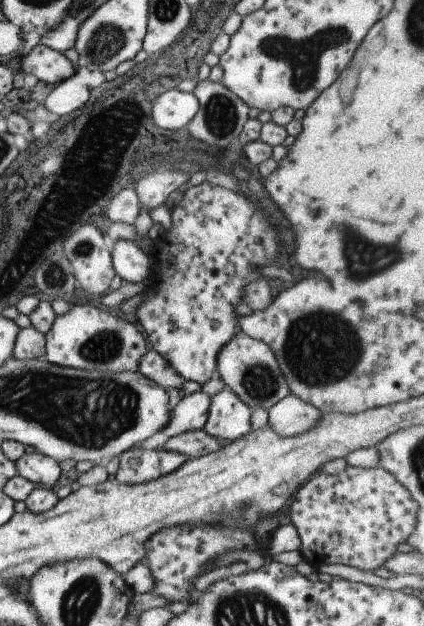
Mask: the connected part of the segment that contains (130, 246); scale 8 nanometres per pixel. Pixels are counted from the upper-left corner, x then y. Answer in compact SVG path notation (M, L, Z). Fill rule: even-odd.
M120 239L111 244L110 249L115 274L120 275L123 282L149 282L149 258L136 243Z

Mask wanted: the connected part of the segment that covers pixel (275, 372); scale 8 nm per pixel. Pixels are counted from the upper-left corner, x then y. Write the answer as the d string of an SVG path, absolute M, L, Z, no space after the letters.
M240 333L224 346L217 358L217 369L225 386L231 388L252 412L257 408L269 411L272 406L291 394L272 349L265 342L248 335Z

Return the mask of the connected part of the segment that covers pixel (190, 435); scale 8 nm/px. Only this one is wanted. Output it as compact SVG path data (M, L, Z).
M198 429L170 437L160 449L184 453L190 459L195 459L199 456L218 452L228 443L230 442L224 442L224 440L220 440L218 437L209 435L206 429Z

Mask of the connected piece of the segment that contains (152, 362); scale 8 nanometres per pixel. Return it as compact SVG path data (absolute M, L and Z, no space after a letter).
M154 349L146 351L140 359L139 372L159 384L164 390L182 390L183 378L168 360Z

